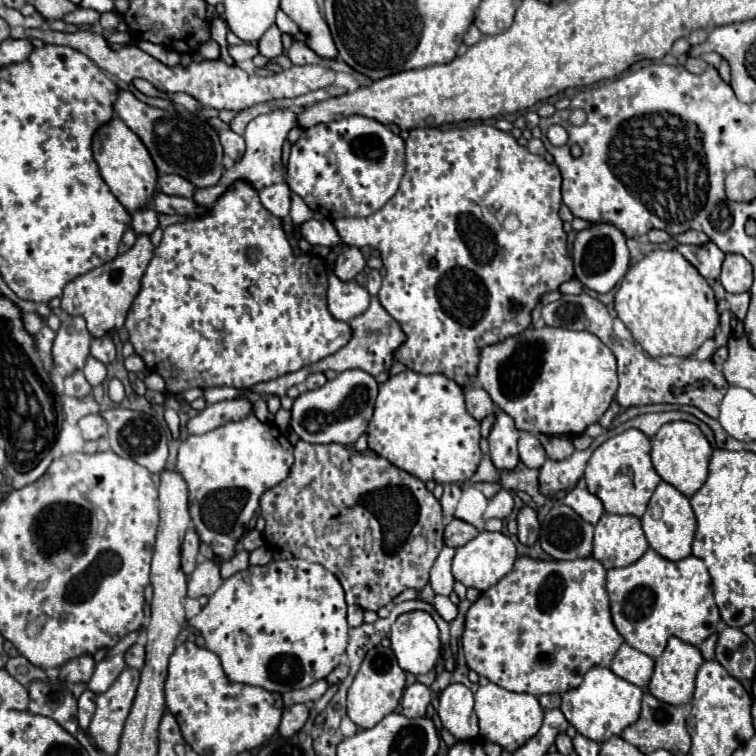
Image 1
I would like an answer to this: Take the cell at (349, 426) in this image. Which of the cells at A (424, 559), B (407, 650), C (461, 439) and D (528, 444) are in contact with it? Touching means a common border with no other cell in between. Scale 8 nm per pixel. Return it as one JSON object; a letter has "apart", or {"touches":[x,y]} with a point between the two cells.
{"A":{"touches":[326,443]},"B":"apart","C":{"touches":[374,407]},"D":"apart"}

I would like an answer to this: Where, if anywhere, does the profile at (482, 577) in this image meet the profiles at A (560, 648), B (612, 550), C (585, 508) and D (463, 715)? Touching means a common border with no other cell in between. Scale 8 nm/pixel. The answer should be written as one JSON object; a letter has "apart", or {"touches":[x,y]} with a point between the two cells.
{"A":{"touches":[502,576]},"B":"apart","C":"apart","D":"apart"}

